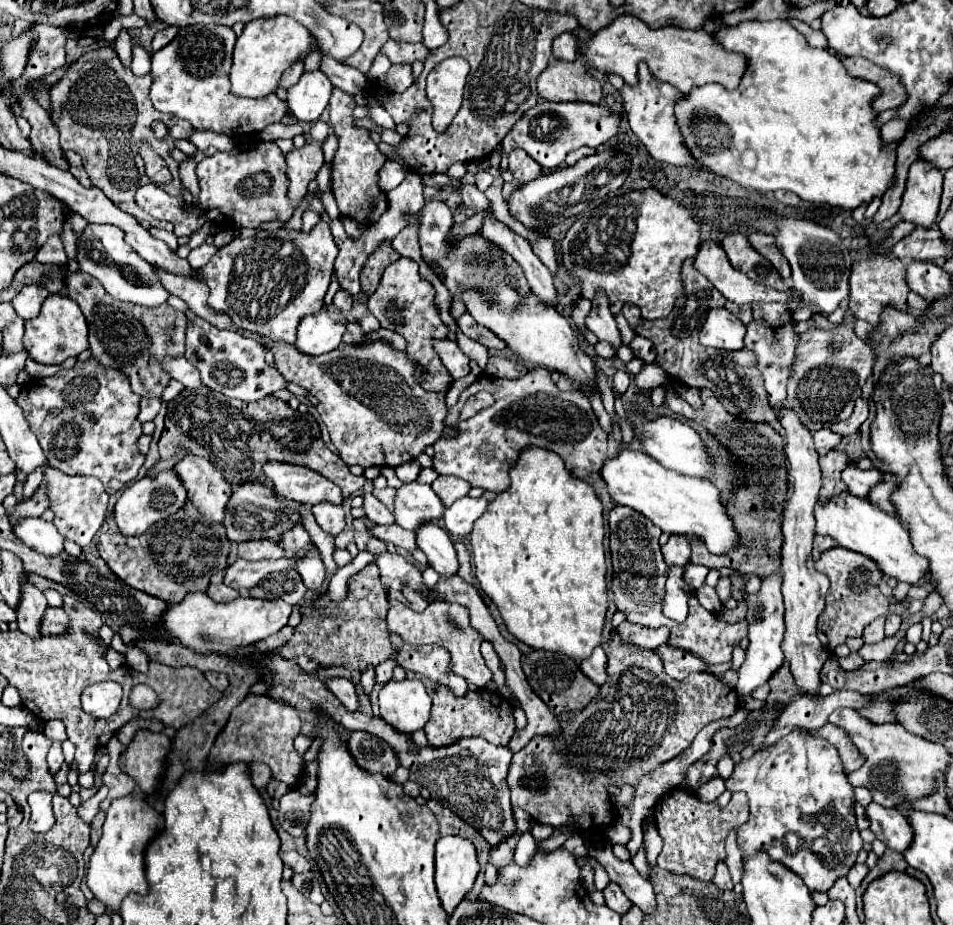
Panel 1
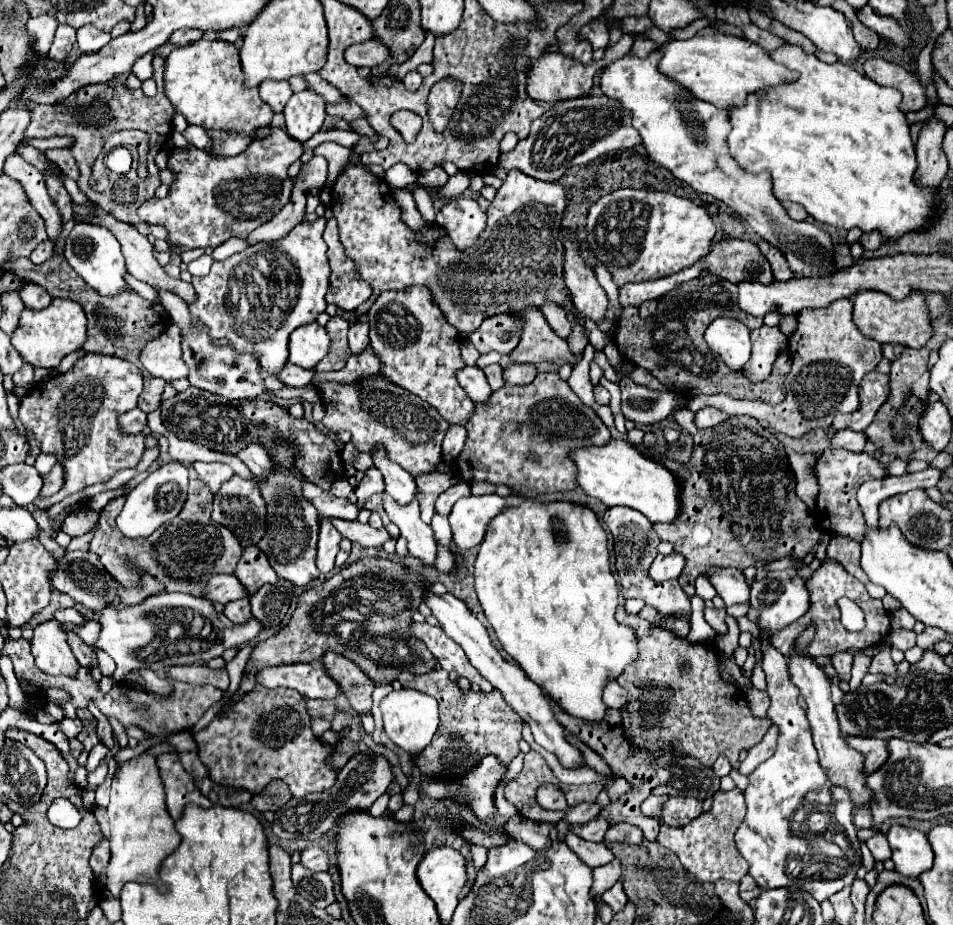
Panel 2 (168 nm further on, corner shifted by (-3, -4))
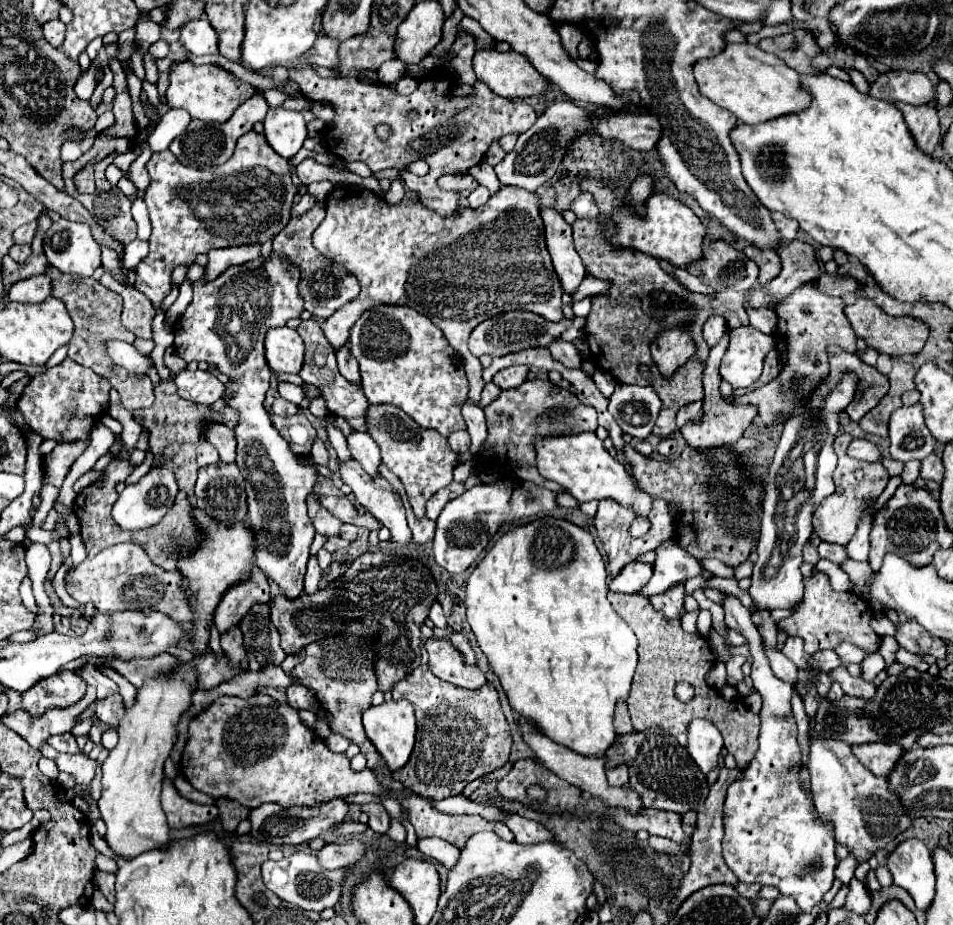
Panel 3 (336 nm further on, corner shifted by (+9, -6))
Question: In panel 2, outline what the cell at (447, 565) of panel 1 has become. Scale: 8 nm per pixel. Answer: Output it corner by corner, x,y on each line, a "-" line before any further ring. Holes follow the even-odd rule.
384,494
384,510
388,518
400,528
400,536
408,540
408,552
414,558
420,558
426,566
436,564
436,538
428,524
420,518
420,506
414,504
400,506
390,496

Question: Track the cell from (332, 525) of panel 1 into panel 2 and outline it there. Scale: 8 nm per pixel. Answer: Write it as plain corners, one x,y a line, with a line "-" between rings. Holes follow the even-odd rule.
322,518
320,520
320,532
318,532
318,556
316,556
316,564
318,564
318,570
322,574
332,572
334,558
340,550
338,548
340,540
342,540
342,536
334,528
334,524
328,518

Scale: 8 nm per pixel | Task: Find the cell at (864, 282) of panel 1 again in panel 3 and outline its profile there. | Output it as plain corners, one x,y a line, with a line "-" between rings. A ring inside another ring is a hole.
858,298
854,304
846,306
846,318
850,320
858,338
864,338
870,348
878,350
880,354
888,354
892,358
904,356
904,354
918,354
924,348
924,342
928,338
928,326
922,320
912,316
894,318
868,298

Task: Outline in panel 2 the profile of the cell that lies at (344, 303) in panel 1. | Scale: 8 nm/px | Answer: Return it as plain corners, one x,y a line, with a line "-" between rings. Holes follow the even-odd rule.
358,318
358,320
350,320
350,334
348,334
348,342
350,342
350,350
356,354
356,352
362,352
368,344
370,344
370,338
368,338
368,332
370,332
370,324
364,320
364,318

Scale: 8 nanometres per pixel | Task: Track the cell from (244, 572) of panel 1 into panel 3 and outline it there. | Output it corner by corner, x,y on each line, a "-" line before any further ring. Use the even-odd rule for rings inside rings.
132,542
110,546
98,552
94,558
86,558
82,564
66,574
66,590
80,604
94,604
106,616
124,610
124,604
136,604
138,612
164,612
178,624
192,622
192,610
188,606
186,594
180,590
180,574
166,572
152,564
148,554

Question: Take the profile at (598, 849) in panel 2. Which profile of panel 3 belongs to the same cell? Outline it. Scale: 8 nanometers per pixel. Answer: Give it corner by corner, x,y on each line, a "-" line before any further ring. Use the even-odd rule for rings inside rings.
506,812
504,824
510,828
516,842
520,842
520,844
536,844
536,842
552,840
552,834
542,824
528,820
524,816
518,816
514,812

